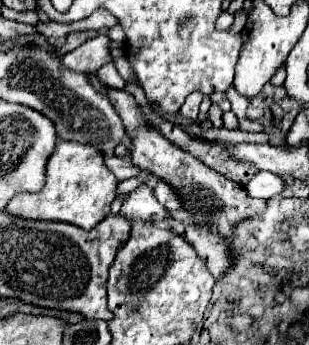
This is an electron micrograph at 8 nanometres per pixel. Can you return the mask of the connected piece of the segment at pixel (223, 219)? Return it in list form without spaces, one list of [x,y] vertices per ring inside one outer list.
[[[89,74],[89,80],[91,80],[91,84],[95,88],[99,88],[99,90],[109,94],[111,102],[115,104],[115,110],[119,112],[121,120],[125,122],[127,134],[131,136],[131,160],[135,162],[135,166],[139,166],[141,170],[151,172],[153,176],[161,178],[171,188],[175,188],[177,196],[181,196],[179,198],[181,200],[181,208],[195,216],[195,224],[205,226],[205,228],[215,228],[219,232],[219,236],[229,238],[229,236],[233,236],[235,226],[239,222],[243,222],[247,218],[253,218],[253,216],[257,216],[257,214],[261,214],[265,210],[267,200],[251,198],[241,184],[235,184],[233,180],[225,178],[223,174],[211,170],[209,166],[205,166],[201,160],[197,160],[189,152],[185,152],[179,146],[171,144],[157,130],[149,128],[145,124],[143,114],[141,114],[135,98],[131,94],[127,94],[125,90],[111,90],[111,88],[101,86],[97,82],[97,78],[95,78],[95,74]]]

